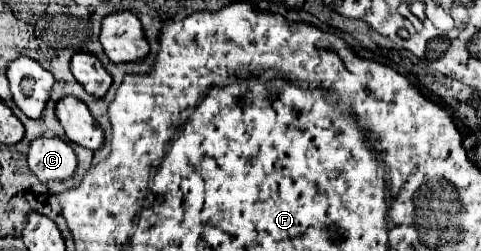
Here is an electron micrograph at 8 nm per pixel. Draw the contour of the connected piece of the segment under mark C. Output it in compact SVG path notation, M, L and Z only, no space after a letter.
M51 137L51 139L37 139L31 143L27 163L41 183L65 181L73 177L77 157L69 143L65 143L59 137Z

